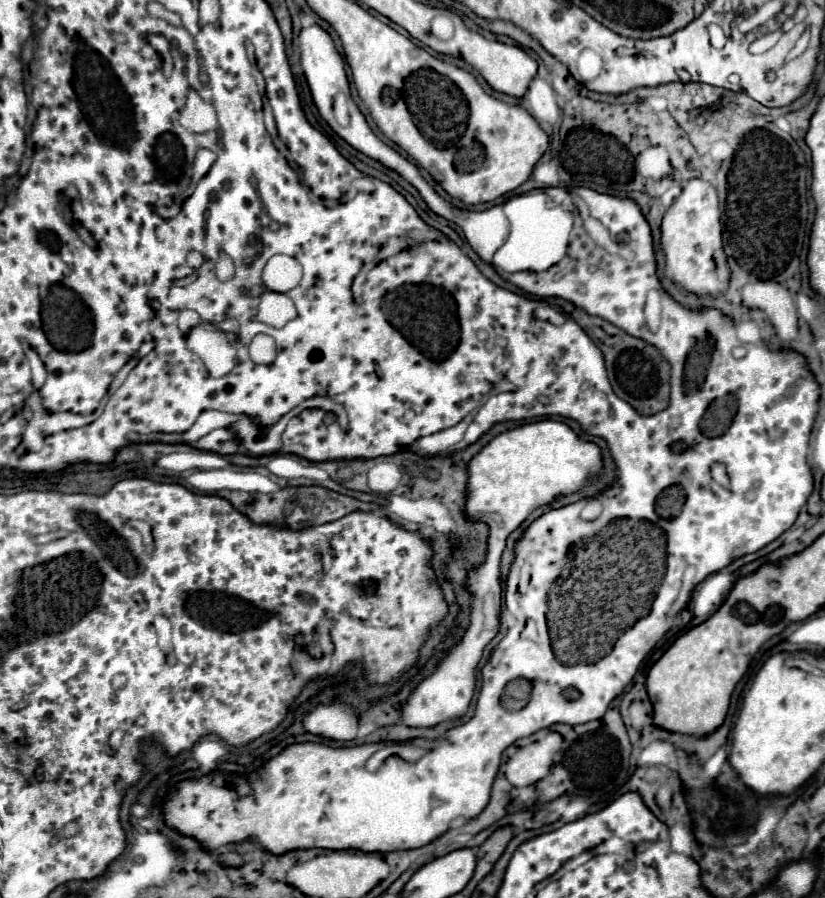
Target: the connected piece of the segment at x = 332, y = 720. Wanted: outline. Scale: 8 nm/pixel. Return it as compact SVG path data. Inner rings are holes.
M336 701L332 705L318 705L312 713L308 713L304 717L304 729L326 739L348 741L356 737L358 717L352 707Z

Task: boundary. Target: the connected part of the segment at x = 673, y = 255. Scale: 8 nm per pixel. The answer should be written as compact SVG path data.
M690 179L680 197L666 211L660 225L660 247L666 257L664 275L692 295L720 295L728 289L728 281L720 275L714 251L722 247L722 223L716 189L702 181Z

